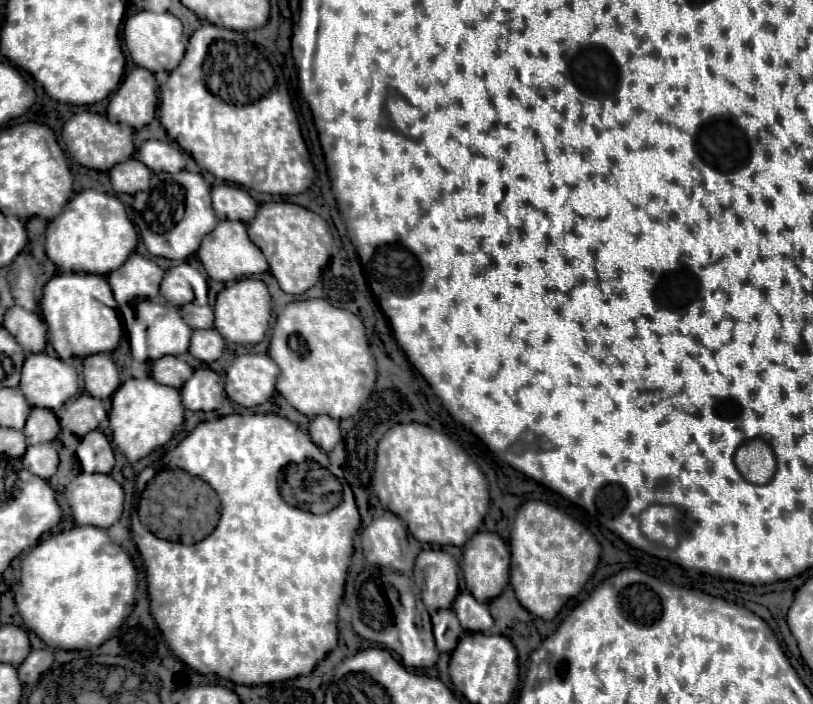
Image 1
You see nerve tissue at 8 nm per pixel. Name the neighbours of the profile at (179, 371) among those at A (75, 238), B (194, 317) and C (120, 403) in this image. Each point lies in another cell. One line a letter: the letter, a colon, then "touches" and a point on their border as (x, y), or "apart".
A: apart
B: apart
C: touches (163, 384)

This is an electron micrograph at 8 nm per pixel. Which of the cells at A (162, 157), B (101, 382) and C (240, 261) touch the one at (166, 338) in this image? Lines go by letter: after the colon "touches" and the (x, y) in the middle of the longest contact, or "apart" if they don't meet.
A: apart
B: apart
C: apart

